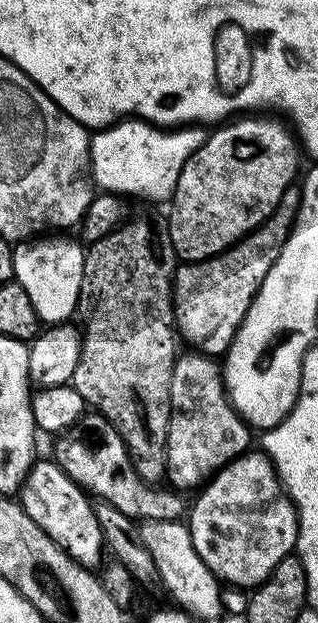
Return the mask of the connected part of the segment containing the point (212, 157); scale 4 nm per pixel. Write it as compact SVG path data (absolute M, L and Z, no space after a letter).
M241 115L214 129L217 130L206 136L191 159L183 163L183 171L179 171L179 183L175 183L175 191L167 205L167 232L171 247L181 263L209 261L246 237L252 229L258 229L272 215L275 207L279 207L279 199L283 199L285 192L294 188L302 168L302 150L284 120L269 115Z

